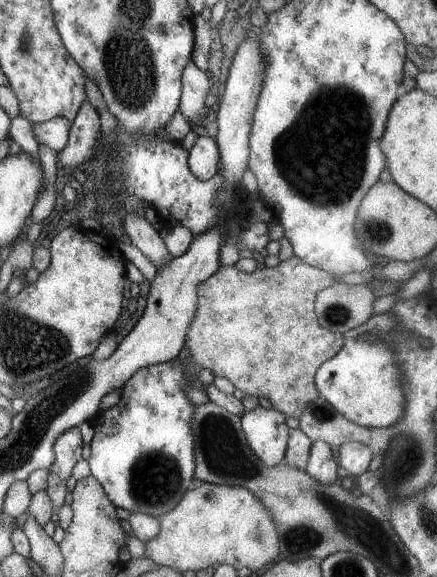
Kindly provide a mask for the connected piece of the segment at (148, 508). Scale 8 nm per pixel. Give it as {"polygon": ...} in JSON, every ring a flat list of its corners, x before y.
{"polygon":[[176,359,140,368,121,387,122,396,117,404,109,410,99,411,90,422,94,430,87,459,90,475,102,486,114,507,158,517,176,506,188,490,194,472,194,438,188,422,194,405,184,396,186,377,184,366]]}

